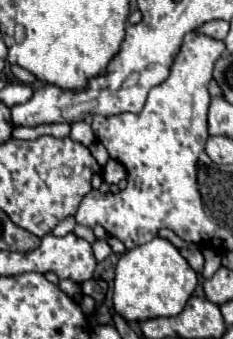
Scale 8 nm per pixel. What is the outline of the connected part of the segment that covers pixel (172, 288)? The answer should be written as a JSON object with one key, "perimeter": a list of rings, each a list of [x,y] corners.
{"perimeter":[[[156,235],[152,241],[126,251],[118,259],[114,275],[114,309],[126,321],[174,317],[184,309],[196,283],[198,275],[182,253],[168,239]]]}

